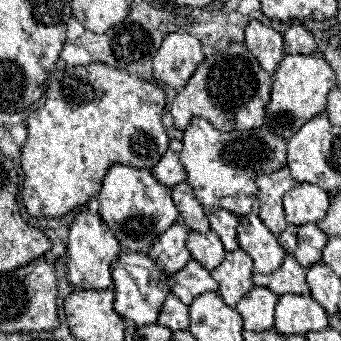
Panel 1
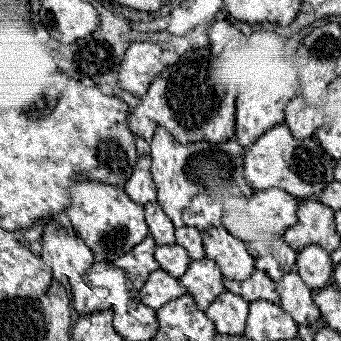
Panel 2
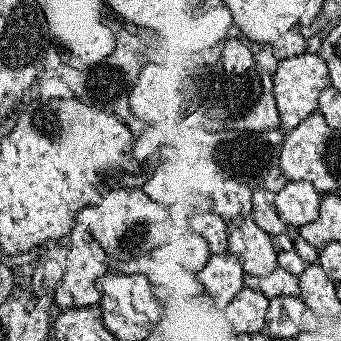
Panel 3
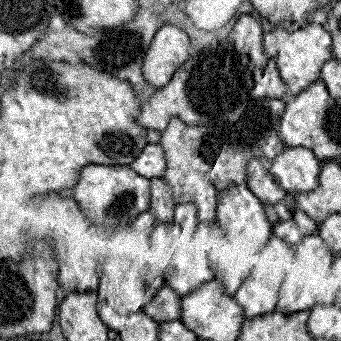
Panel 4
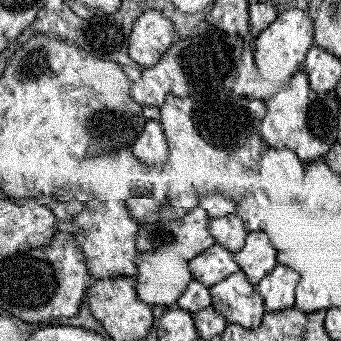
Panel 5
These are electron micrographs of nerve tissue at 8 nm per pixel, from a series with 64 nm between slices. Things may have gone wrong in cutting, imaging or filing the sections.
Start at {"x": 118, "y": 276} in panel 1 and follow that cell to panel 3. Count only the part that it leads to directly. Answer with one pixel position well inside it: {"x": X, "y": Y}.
{"x": 122, "y": 328}

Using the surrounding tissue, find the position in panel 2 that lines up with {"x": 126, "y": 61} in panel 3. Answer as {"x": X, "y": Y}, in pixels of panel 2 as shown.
{"x": 113, "y": 39}

